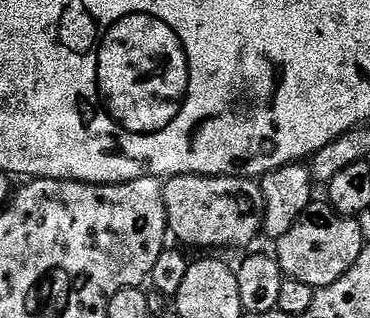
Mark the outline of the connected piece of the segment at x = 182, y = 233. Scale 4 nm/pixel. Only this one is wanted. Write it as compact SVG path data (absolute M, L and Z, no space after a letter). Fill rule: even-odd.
M183 173L180 177L171 177L162 186L166 224L169 232L183 246L195 245L202 251L226 249L229 245L246 245L254 236L262 233L262 220L266 214L266 204L261 184L248 177L199 177L196 173Z

